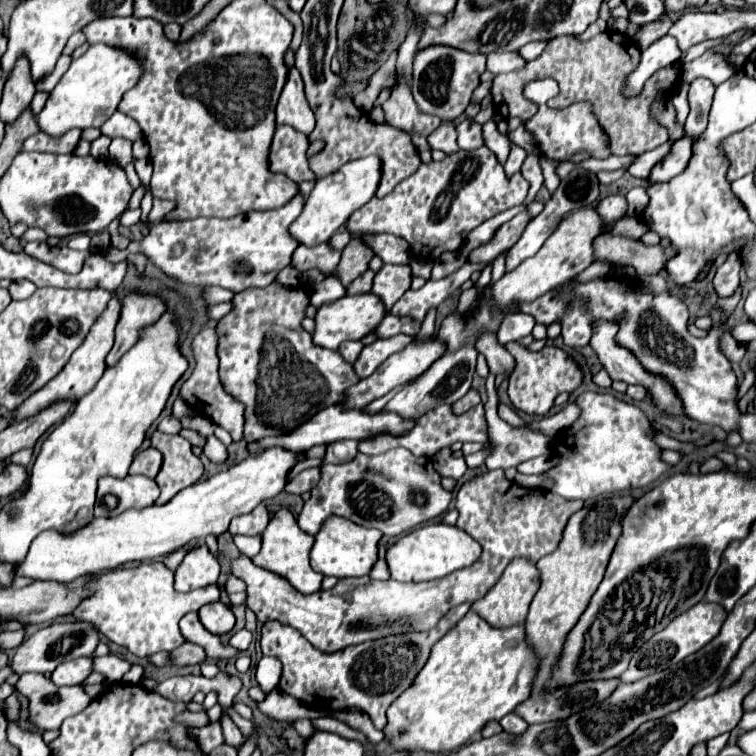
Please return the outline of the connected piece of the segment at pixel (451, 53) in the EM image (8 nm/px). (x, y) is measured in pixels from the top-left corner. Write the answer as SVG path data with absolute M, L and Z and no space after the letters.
M426 48L424 52L416 52L412 70L414 100L422 112L438 116L444 122L450 122L466 110L474 88L480 84L480 74L484 70L484 54L468 54L456 48Z

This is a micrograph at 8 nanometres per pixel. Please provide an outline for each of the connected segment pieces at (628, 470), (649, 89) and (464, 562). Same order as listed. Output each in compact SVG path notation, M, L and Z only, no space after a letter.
M584 392L578 396L576 404L582 408L582 416L570 428L562 430L552 442L552 452L558 454L560 464L540 476L516 474L516 484L524 488L536 488L542 480L552 478L552 492L558 496L568 500L586 500L606 492L622 492L648 486L656 482L666 470L670 470L670 464L660 460L660 448L648 436L650 422L640 408L622 402L612 394L600 392Z
M602 32L586 42L578 40L576 36L560 36L556 40L550 40L544 52L528 62L524 68L516 72L498 74L494 78L492 86L492 100L502 118L520 118L522 122L528 122L536 114L536 104L528 104L522 96L522 86L528 80L536 78L554 78L560 86L560 94L548 102L548 108L566 108L574 102L590 102L594 106L594 116L604 128L604 132L610 136L610 148L614 156L626 156L626 154L644 154L646 150L654 150L662 146L668 140L668 132L660 128L658 124L652 124L652 118L648 116L652 100L656 100L658 94L666 94L674 90L674 86L680 82L680 64L672 64L660 72L656 72L648 84L644 86L644 92L632 100L624 100L620 96L620 88L624 86L624 78L628 72L636 68L640 62L640 50L636 44L626 38L624 34L614 32Z
M428 524L412 530L410 534L402 536L394 546L390 546L386 552L386 562L392 580L422 582L422 580L436 580L460 568L466 568L474 564L480 558L480 554L482 554L482 546L476 540L472 540L472 536L462 534L462 530L458 530L456 526Z

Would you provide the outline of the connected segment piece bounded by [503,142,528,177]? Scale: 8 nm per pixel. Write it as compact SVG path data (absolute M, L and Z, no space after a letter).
M511 142L511 151L503 166L508 177L511 177L515 172L520 171L527 155L527 152L523 148Z

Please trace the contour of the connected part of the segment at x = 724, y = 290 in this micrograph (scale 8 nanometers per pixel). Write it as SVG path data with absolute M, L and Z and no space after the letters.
M730 254L726 258L726 262L716 270L716 276L712 280L714 284L714 292L716 296L720 298L726 298L726 296L732 296L736 290L738 290L738 272L740 272L742 264L740 264L740 256L736 254Z

